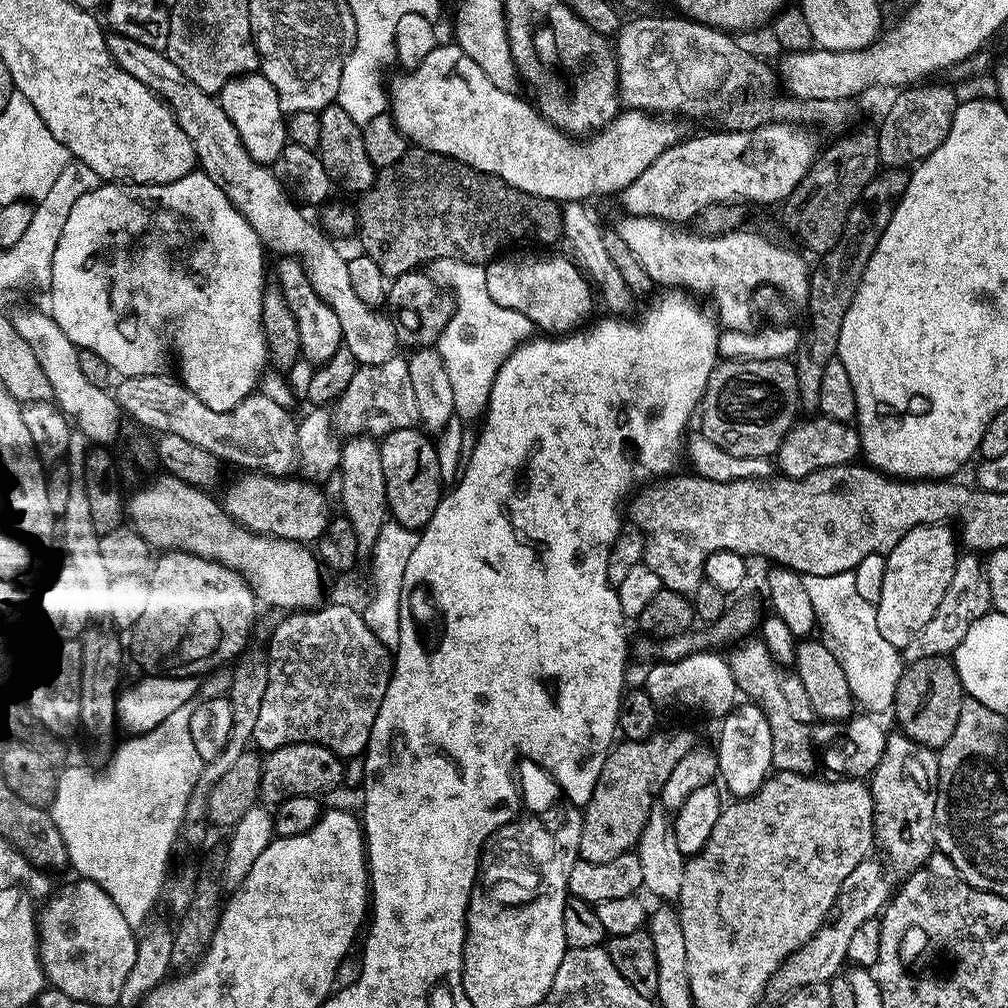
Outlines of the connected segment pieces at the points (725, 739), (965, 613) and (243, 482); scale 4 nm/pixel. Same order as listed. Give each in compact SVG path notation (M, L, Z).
M740 702L723 717L721 724L724 725L720 728L720 741L714 744L719 779L724 779L723 787L728 787L733 797L752 796L773 771L770 722L766 722L766 714L756 704Z
M961 555L956 562L954 578L950 586L946 586L946 594L942 594L942 602L938 602L938 610L934 610L934 618L922 626L922 630L902 649L902 656L909 665L916 664L926 658L948 656L966 638L966 630L982 615L991 609L991 596L986 581L986 572L975 555Z
M255 470L240 477L224 492L222 511L237 525L255 532L257 536L267 536L281 542L311 545L320 539L330 519L328 500L319 492L315 483L303 478L281 478L269 476Z

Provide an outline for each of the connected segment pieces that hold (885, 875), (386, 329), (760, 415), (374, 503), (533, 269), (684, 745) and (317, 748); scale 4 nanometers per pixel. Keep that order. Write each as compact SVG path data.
M869 858L850 872L849 877L842 882L831 922L825 923L802 947L784 960L782 966L772 975L768 992L770 998L772 996L774 1000L778 1000L797 988L827 983L839 975L843 969L842 964L847 961L851 936L862 923L875 919L891 900L896 886L895 875L885 868L875 858Z
M115 34L109 35L107 42L110 54L120 68L128 74L134 74L142 86L160 97L174 113L176 121L194 146L199 171L205 172L218 186L218 190L230 198L246 222L250 222L265 249L272 251L273 248L281 252L281 257L295 258L303 264L310 286L314 286L316 293L338 314L343 347L354 354L357 365L377 368L397 355L396 325L391 315L385 314L380 308L372 308L362 302L358 294L354 294L346 256L334 245L328 244L329 237L300 213L301 205L287 191L284 193L280 189L281 177L272 176L271 167L254 162L254 158L246 154L246 146L240 144L238 130L234 130L234 122L230 122L226 110L222 110L219 99L205 92L199 84L190 82L161 49L147 48L130 38Z
M725 359L717 363L710 374L704 399L698 409L698 431L734 458L772 458L777 455L783 440L797 423L796 411L802 407L798 374L791 359L752 361Z
M356 434L343 443L339 478L340 500L344 503L343 515L354 526L354 534L358 534L361 553L371 553L382 526L390 516L386 498L386 478L382 475L382 454L379 443L373 437Z
M567 255L511 256L497 258L486 267L486 290L490 290L490 298L498 306L521 312L544 334L567 334L589 319L593 285Z
M672 728L669 732L657 730L647 740L625 739L623 743L608 753L598 786L582 812L579 859L591 864L611 862L637 847L666 778L697 747L698 740L684 728Z
M287 744L267 753L263 762L260 800L268 806L290 798L323 797L323 792L334 791L344 780L345 761L321 744Z

